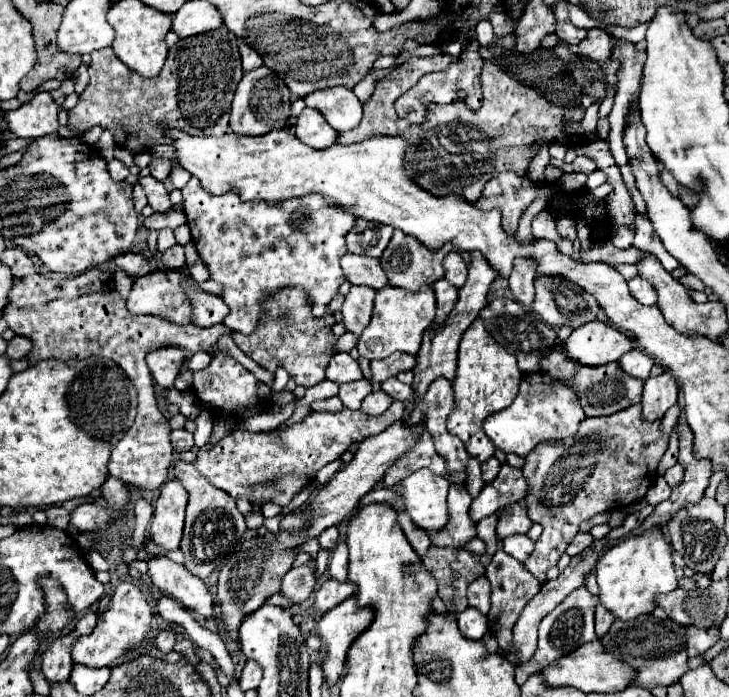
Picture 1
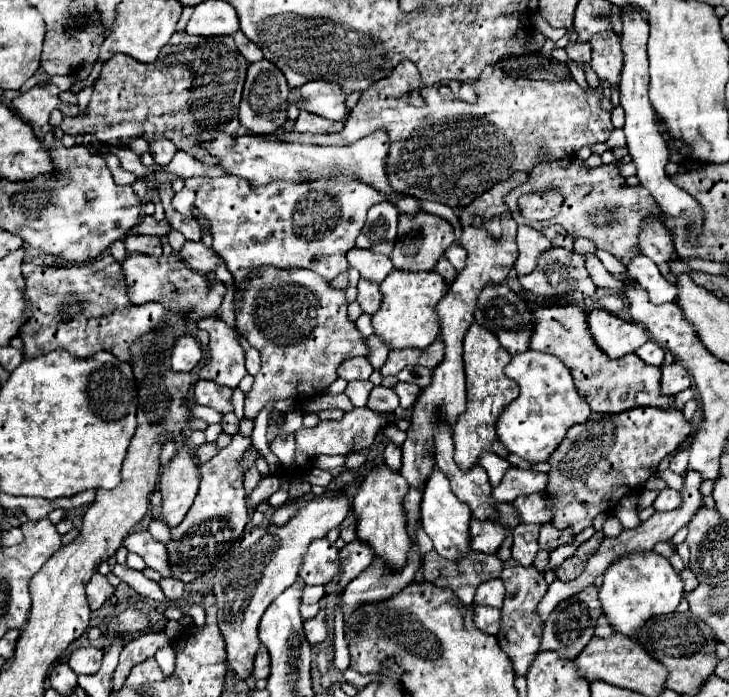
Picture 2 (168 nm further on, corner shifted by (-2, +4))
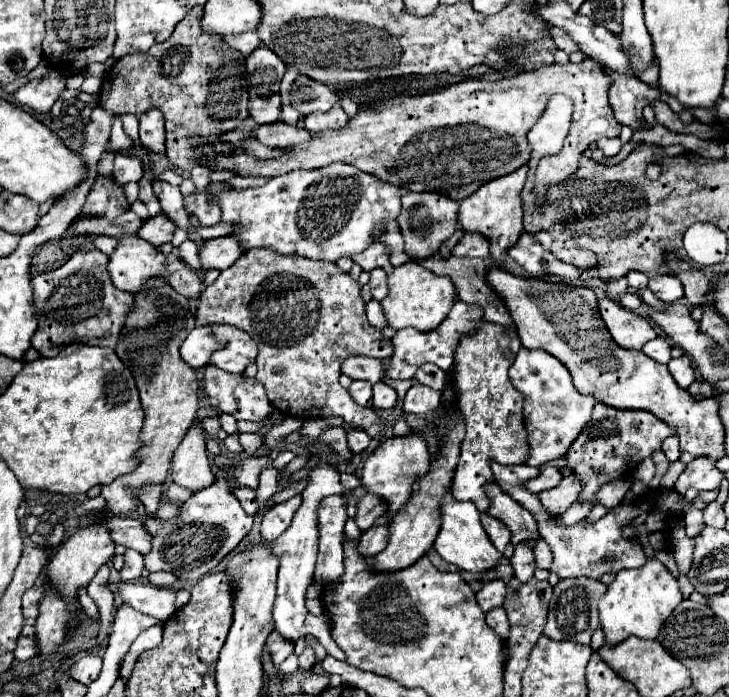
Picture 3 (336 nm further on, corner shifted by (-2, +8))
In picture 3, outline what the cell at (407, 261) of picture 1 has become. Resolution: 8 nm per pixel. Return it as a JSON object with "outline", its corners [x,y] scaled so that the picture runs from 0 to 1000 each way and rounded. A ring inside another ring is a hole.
{"outline":[[[558,277],[550,291],[553,300],[545,317],[556,343],[556,363],[567,372],[586,372],[597,366],[605,349],[610,349],[627,329],[630,291],[602,277]]]}

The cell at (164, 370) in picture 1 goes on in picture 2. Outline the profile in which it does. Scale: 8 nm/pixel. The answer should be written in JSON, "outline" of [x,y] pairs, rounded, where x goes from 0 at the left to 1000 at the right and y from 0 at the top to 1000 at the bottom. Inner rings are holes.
{"outline":[[[254,481],[237,498],[235,527],[240,532],[262,532],[276,518],[276,512],[278,512],[278,504],[276,504],[273,489],[262,481]]]}

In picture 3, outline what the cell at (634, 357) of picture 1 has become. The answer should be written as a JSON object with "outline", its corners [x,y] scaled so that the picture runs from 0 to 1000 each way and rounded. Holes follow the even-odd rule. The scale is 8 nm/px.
{"outline":[[[898,484],[898,486],[888,489],[879,504],[882,504],[888,512],[898,515],[901,521],[918,521],[918,515],[920,515],[920,509],[918,509],[920,495],[918,495],[918,489],[909,486],[909,484]]]}

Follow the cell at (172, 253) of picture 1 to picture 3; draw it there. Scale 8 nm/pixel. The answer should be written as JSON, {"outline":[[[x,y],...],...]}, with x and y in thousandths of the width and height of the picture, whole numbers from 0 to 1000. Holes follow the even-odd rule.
{"outline":[[[300,340],[300,343],[287,343],[273,354],[273,374],[278,389],[287,386],[306,389],[317,383],[331,363],[333,360],[322,340]]]}

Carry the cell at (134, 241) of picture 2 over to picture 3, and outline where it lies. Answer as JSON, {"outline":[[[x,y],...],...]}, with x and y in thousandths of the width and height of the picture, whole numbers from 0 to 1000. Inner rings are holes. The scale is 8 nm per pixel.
{"outline":[[[218,303],[218,308],[204,311],[204,314],[196,320],[196,326],[188,331],[188,337],[191,337],[193,343],[204,346],[207,352],[218,354],[218,352],[235,346],[237,331],[240,331],[240,320],[237,320],[224,303]]]}

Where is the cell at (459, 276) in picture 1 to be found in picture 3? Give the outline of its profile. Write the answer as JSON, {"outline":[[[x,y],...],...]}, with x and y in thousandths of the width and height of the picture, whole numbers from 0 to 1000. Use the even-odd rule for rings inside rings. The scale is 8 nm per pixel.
{"outline":[[[638,334],[635,343],[621,354],[619,366],[621,369],[657,369],[657,372],[668,374],[668,369],[671,369],[671,346],[663,337]]]}

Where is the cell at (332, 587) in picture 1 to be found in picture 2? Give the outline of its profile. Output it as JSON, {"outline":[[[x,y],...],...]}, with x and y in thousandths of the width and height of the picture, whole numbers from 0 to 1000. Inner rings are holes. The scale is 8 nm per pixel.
{"outline":[[[487,773],[465,791],[465,799],[468,799],[468,831],[462,839],[471,845],[479,834],[484,834],[498,816],[509,811],[514,793],[509,793],[509,785],[501,776]]]}

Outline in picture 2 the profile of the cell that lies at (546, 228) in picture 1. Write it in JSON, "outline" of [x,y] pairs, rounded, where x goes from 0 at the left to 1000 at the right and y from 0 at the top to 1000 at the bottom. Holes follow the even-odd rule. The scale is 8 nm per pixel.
{"outline":[[[756,323],[745,331],[745,337],[764,354],[772,354],[778,360],[786,360],[786,340],[770,326],[770,323]]]}

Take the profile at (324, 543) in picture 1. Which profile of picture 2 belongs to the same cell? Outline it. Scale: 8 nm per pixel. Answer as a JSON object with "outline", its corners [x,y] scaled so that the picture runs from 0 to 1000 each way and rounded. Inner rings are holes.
{"outline":[[[481,733],[476,742],[473,742],[473,747],[471,747],[471,753],[468,753],[468,773],[473,776],[473,779],[481,779],[487,770],[490,770],[490,759],[487,759],[487,747],[490,747],[490,742],[487,742],[487,736]]]}

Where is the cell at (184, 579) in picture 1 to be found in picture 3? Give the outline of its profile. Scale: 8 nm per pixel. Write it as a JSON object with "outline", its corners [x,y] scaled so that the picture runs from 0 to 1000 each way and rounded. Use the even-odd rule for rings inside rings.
{"outline":[[[144,742],[141,745],[158,779],[171,782],[174,788],[185,788],[191,793],[202,793],[207,788],[207,768],[202,765],[199,753],[188,742]]]}

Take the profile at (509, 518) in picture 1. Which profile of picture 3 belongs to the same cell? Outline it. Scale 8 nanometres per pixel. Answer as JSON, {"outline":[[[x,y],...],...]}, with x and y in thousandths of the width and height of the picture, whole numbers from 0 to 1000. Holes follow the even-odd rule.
{"outline":[[[781,681],[781,684],[772,684],[772,690],[761,699],[761,702],[753,702],[753,704],[745,704],[739,707],[739,719],[742,725],[750,730],[750,736],[756,742],[772,736],[783,722],[791,719],[791,710],[797,704],[797,693],[789,681]]]}

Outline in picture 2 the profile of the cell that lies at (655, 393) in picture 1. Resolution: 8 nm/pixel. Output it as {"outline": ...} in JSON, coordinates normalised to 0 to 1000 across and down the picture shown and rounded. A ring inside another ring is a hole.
{"outline":[[[931,521],[923,524],[912,524],[907,527],[907,561],[912,567],[929,567],[931,561],[940,561],[942,555],[948,555],[948,541],[942,535],[942,529]]]}

